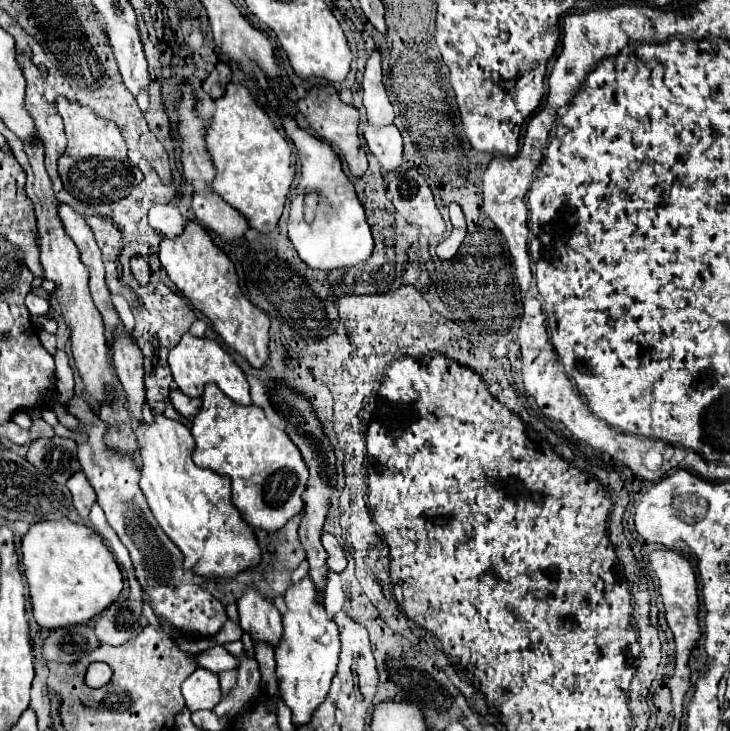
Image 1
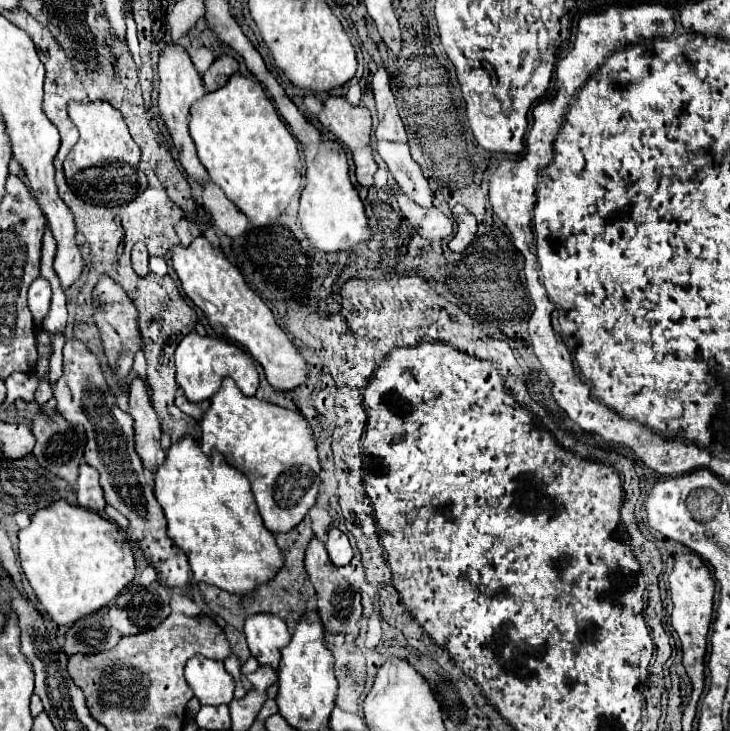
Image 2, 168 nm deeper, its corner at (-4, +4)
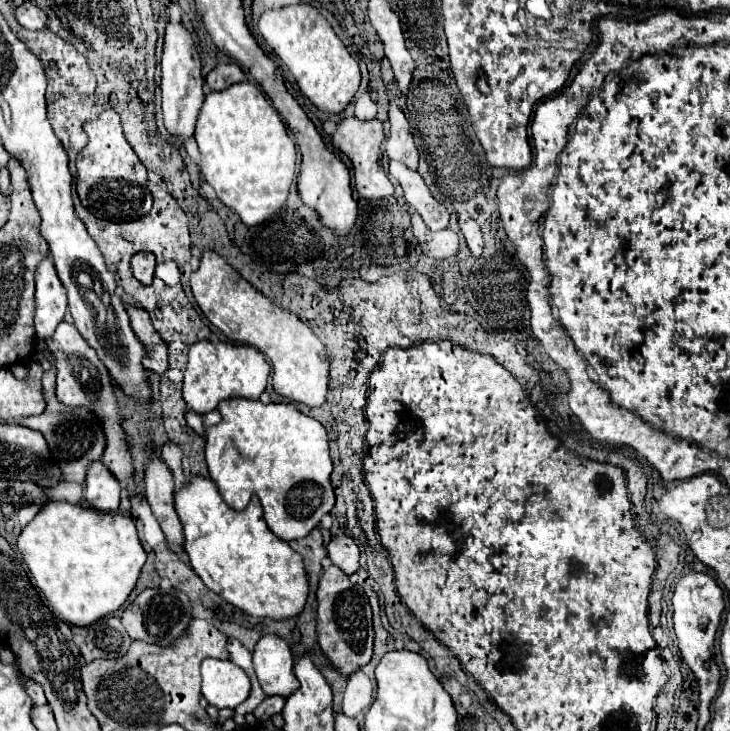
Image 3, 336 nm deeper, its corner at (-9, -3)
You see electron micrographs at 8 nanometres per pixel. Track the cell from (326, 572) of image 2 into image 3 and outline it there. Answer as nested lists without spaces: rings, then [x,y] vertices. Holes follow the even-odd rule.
[[[329,566],[319,578],[317,588],[317,636],[325,656],[337,666],[343,676],[349,676],[355,668],[365,666],[371,660],[373,650],[373,624],[371,606],[363,588],[355,586],[347,574],[337,566]]]

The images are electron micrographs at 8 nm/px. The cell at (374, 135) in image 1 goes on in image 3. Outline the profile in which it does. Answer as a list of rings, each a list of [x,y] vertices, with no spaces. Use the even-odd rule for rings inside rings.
[[[389,160],[389,172],[401,184],[405,200],[421,214],[431,230],[443,230],[449,226],[449,212],[431,196],[425,180],[417,170],[407,168],[403,162]]]

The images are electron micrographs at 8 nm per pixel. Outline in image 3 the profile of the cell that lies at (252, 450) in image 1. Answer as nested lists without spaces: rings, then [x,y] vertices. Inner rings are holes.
[[[231,398],[219,402],[217,410],[221,412],[221,422],[205,430],[205,456],[209,476],[217,484],[225,502],[235,510],[243,510],[243,506],[249,504],[251,494],[257,494],[263,506],[263,518],[277,538],[283,538],[285,542],[305,538],[335,504],[335,494],[329,482],[333,462],[325,428],[315,418],[301,414],[293,404],[261,404],[259,400]]]

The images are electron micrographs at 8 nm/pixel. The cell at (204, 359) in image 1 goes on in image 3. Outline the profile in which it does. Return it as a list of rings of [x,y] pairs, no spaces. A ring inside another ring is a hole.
[[[199,340],[189,348],[189,362],[183,376],[183,398],[187,406],[199,414],[215,410],[221,400],[233,396],[257,400],[267,386],[269,370],[271,368],[265,356],[251,346],[239,346],[231,342],[213,344],[209,340]]]

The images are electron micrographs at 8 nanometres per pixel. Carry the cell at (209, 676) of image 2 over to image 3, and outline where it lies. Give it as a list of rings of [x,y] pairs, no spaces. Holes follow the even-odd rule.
[[[205,658],[201,664],[201,692],[215,708],[235,710],[249,696],[251,682],[243,668],[231,660]]]

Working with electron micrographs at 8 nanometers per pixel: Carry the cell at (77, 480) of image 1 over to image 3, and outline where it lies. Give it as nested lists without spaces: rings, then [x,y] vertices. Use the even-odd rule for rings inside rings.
[[[93,462],[87,470],[87,480],[85,480],[87,504],[99,512],[117,512],[119,492],[121,488],[119,484],[115,484],[111,472],[107,472],[101,462]]]

